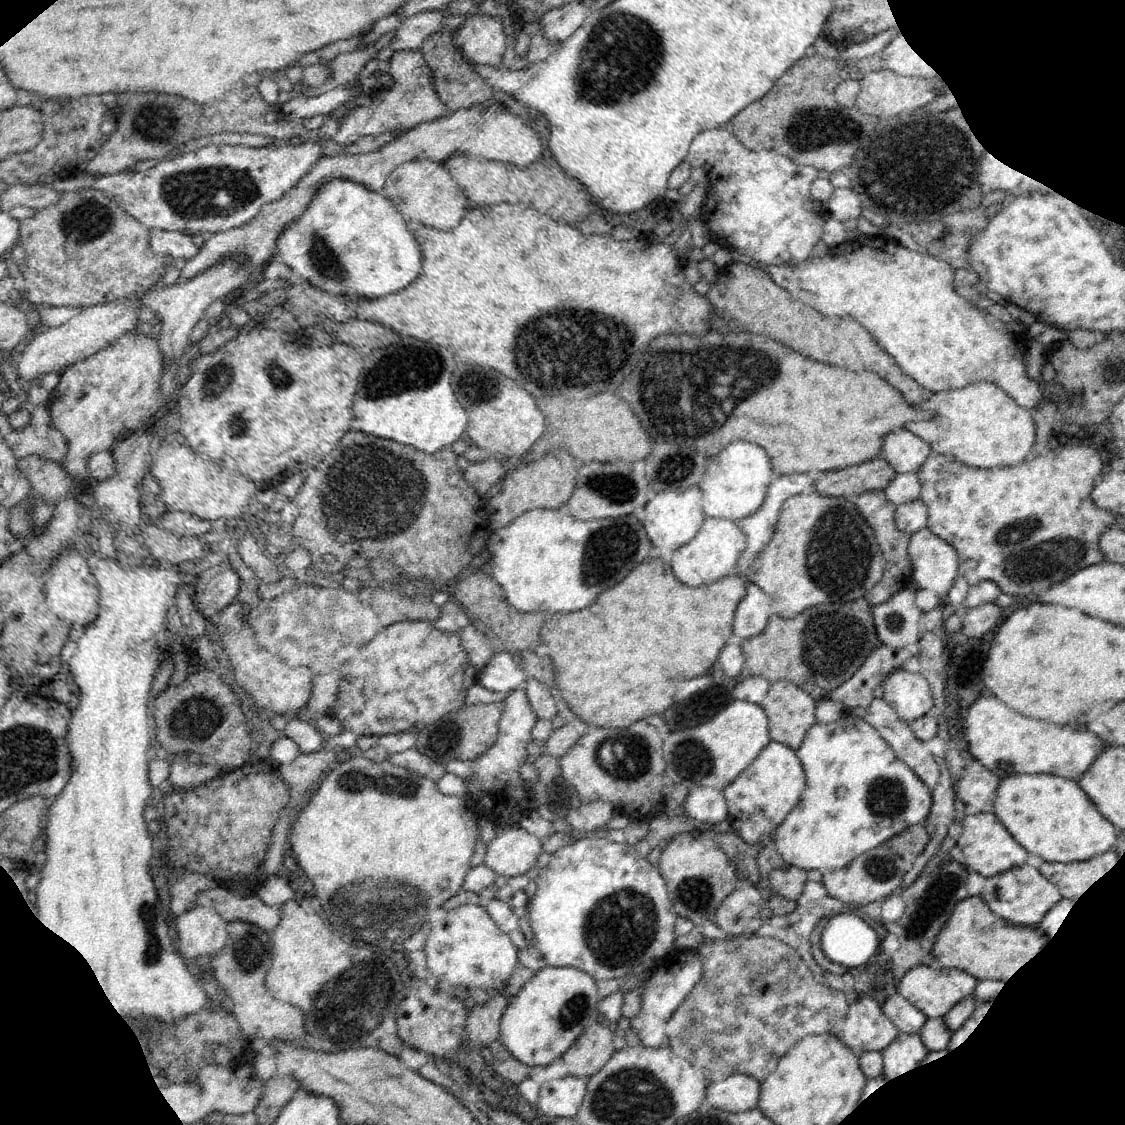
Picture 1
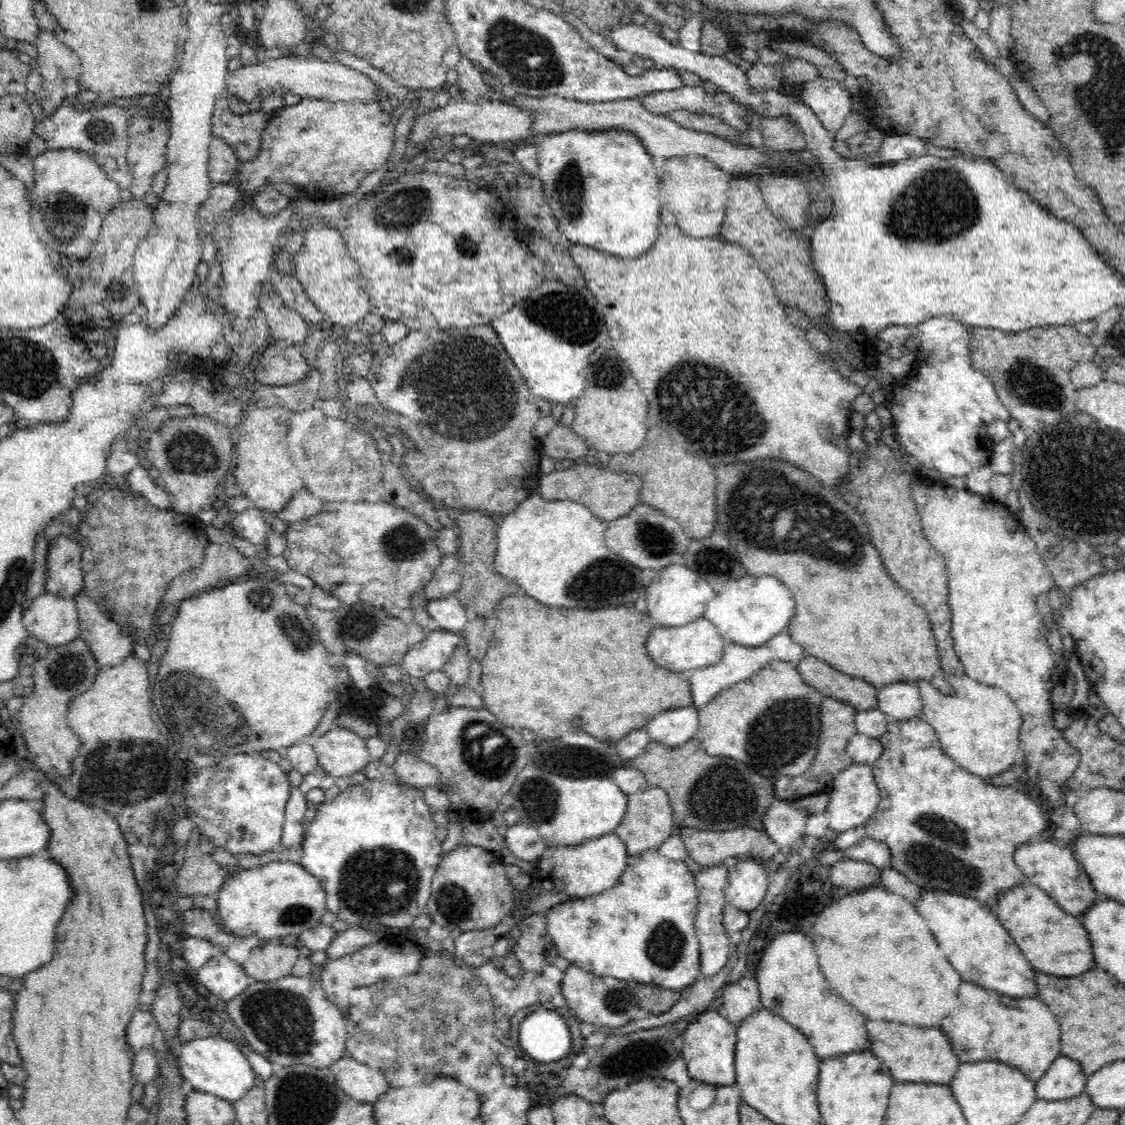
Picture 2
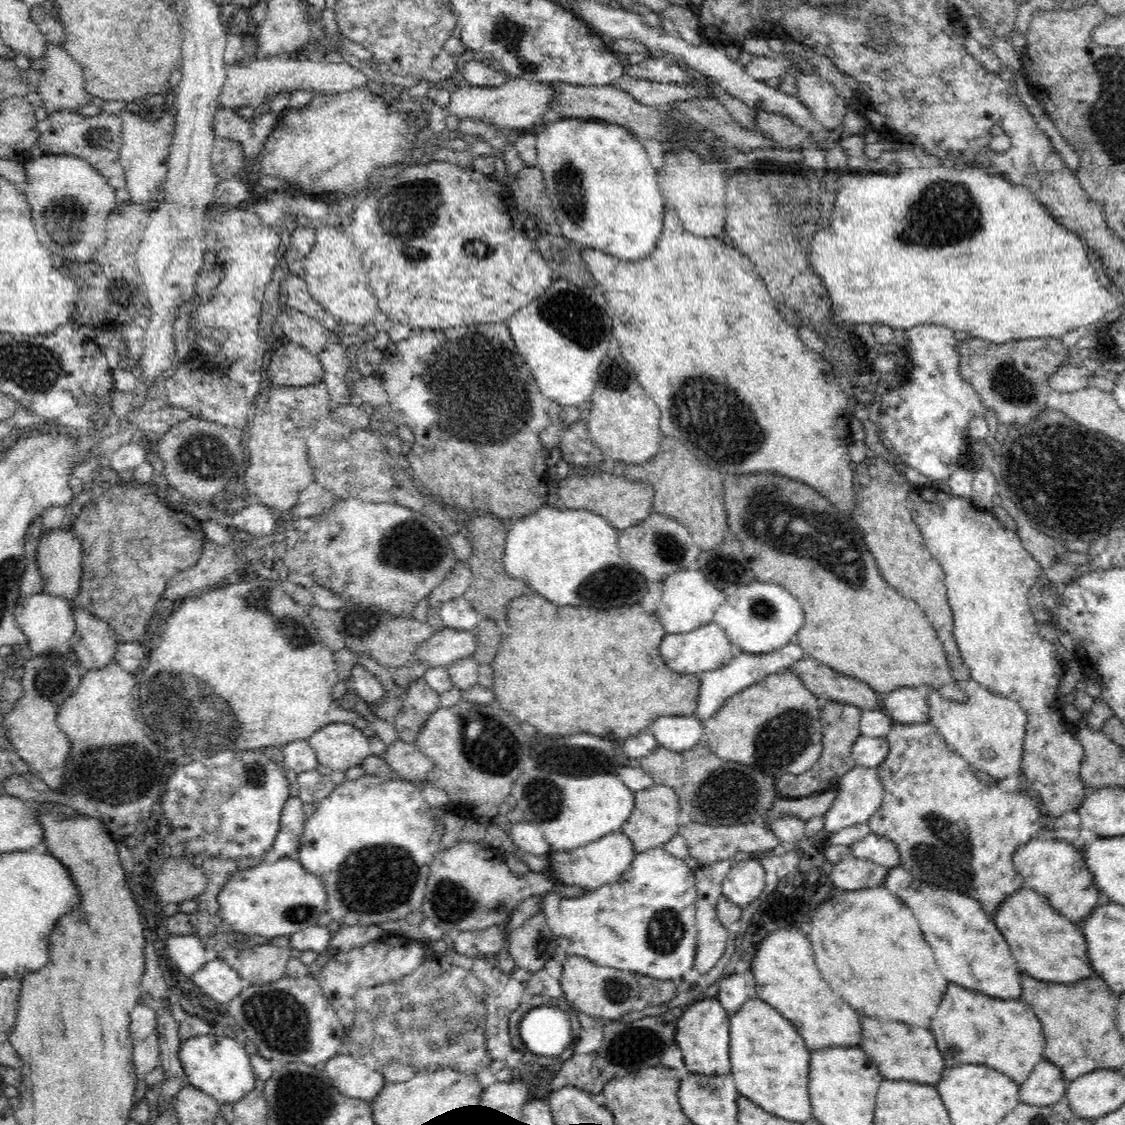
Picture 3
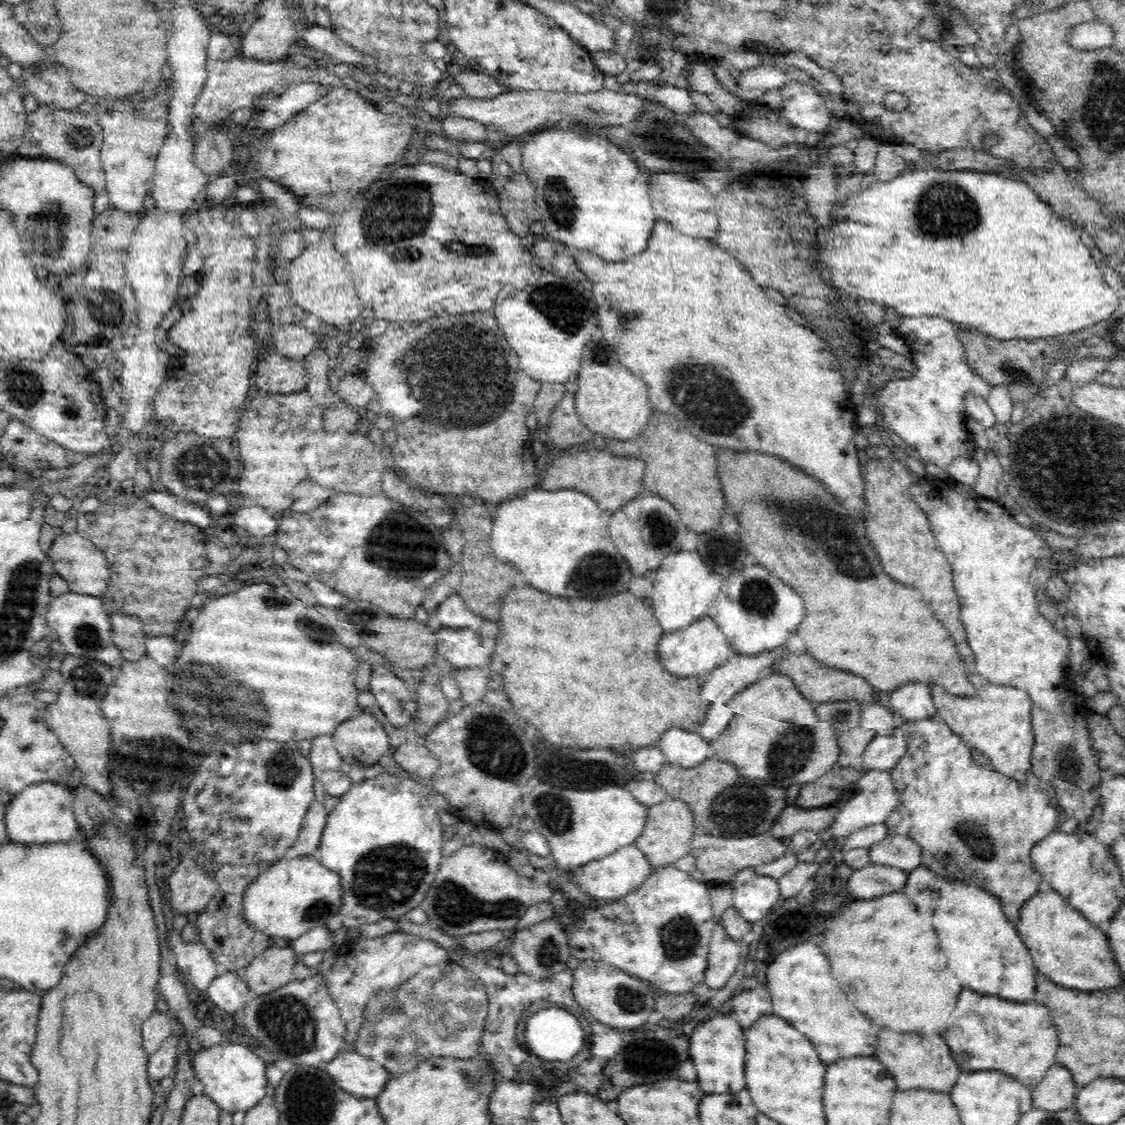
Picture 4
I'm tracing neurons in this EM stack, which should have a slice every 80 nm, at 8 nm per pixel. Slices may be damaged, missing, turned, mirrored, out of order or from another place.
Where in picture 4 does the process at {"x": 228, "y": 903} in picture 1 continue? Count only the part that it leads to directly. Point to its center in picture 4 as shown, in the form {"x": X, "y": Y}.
{"x": 128, "y": 633}

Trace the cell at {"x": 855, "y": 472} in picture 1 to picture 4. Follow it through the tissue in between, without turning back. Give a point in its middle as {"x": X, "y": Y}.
{"x": 823, "y": 685}

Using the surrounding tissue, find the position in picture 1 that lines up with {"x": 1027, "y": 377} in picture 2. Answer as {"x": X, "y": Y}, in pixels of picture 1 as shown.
{"x": 804, "y": 124}

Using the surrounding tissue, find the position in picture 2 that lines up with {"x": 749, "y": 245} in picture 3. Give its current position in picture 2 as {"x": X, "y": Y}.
{"x": 751, "y": 246}

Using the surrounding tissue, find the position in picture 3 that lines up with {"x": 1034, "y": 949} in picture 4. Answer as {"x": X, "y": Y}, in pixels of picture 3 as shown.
{"x": 1019, "y": 948}

